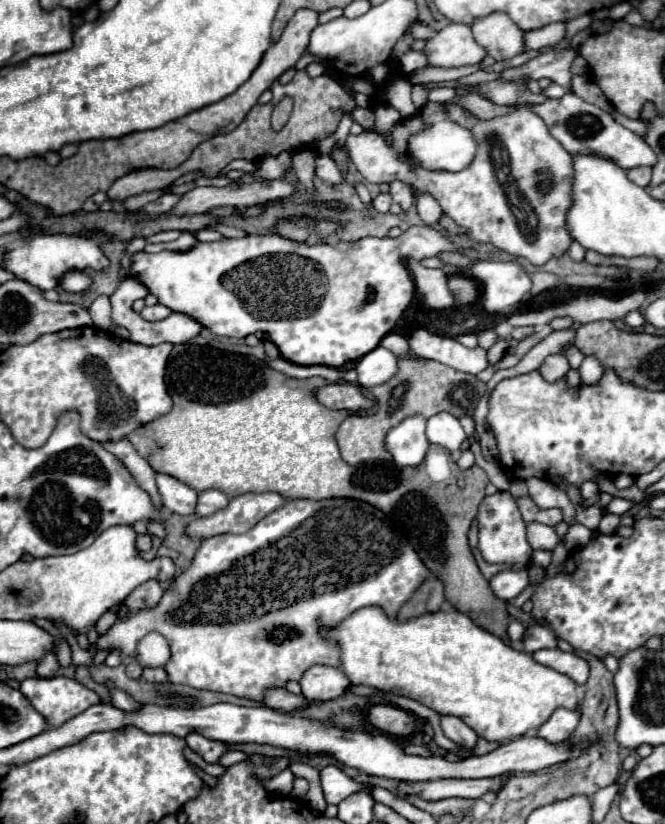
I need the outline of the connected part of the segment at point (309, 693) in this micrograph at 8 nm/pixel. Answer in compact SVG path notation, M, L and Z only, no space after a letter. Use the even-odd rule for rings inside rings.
M315 665L307 669L299 683L303 687L303 695L311 701L337 699L351 687L351 681L341 669L325 665Z

